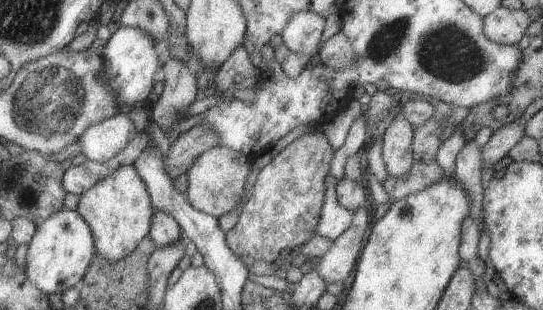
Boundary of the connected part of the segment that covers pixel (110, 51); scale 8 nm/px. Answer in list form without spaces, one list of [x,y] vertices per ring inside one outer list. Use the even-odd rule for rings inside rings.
[[[120,26],[102,49],[102,65],[104,73],[108,79],[108,89],[114,93],[118,106],[121,105],[140,105],[148,97],[154,86],[153,75],[162,63],[158,62],[155,46],[158,41],[150,39],[144,31],[136,27]]]

